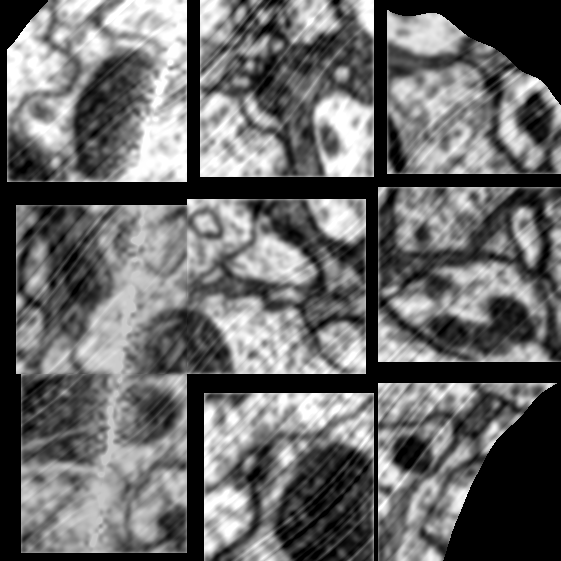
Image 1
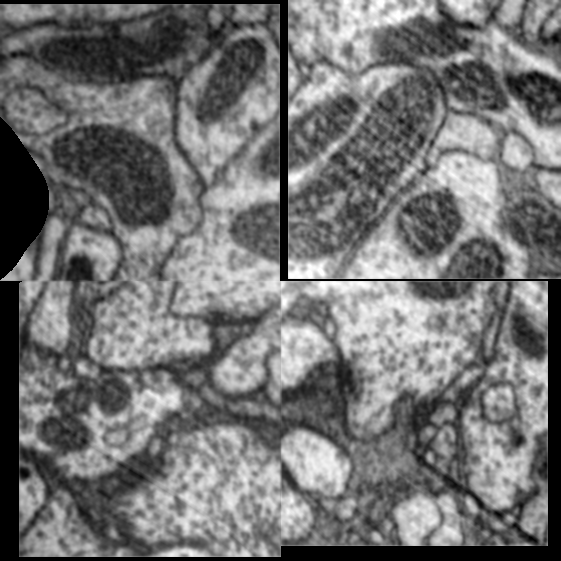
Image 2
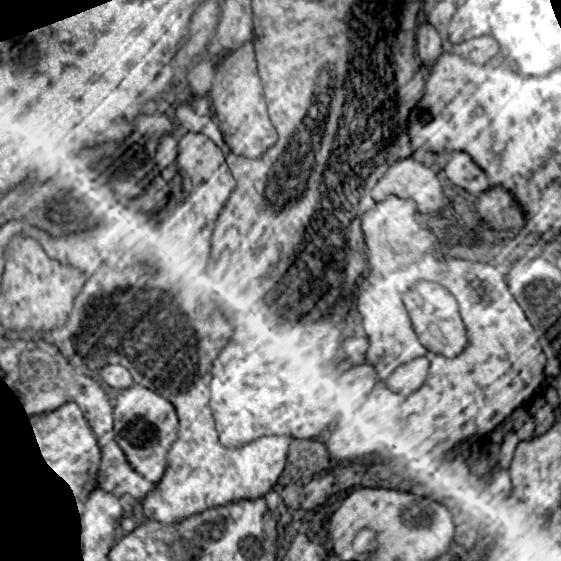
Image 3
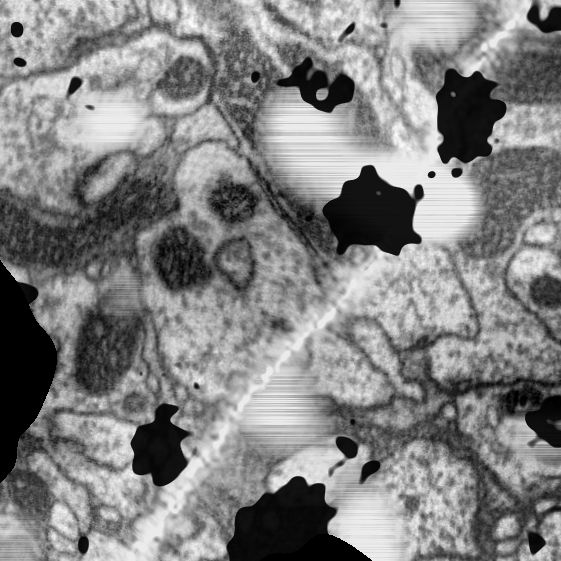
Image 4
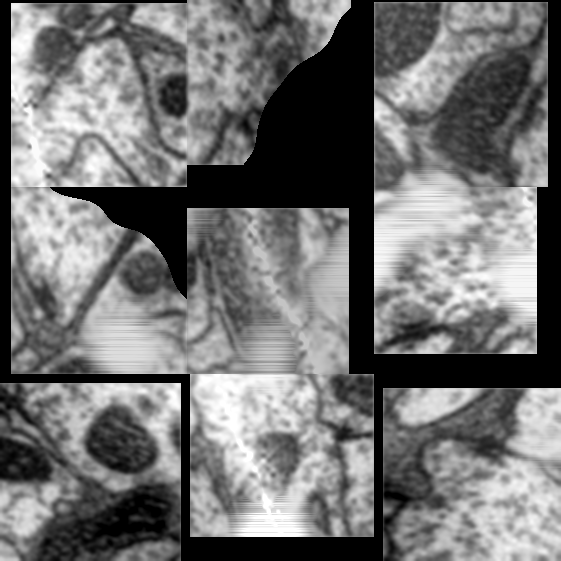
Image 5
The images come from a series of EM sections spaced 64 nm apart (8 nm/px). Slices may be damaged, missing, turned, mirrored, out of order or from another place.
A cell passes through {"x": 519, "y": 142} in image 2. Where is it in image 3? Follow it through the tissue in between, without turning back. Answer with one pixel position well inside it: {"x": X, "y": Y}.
{"x": 461, "y": 169}

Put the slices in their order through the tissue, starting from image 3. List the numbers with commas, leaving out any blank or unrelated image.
3, 1, 4, 5, 2

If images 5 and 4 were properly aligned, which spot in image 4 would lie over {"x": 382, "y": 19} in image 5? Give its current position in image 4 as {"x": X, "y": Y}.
{"x": 524, "y": 198}

